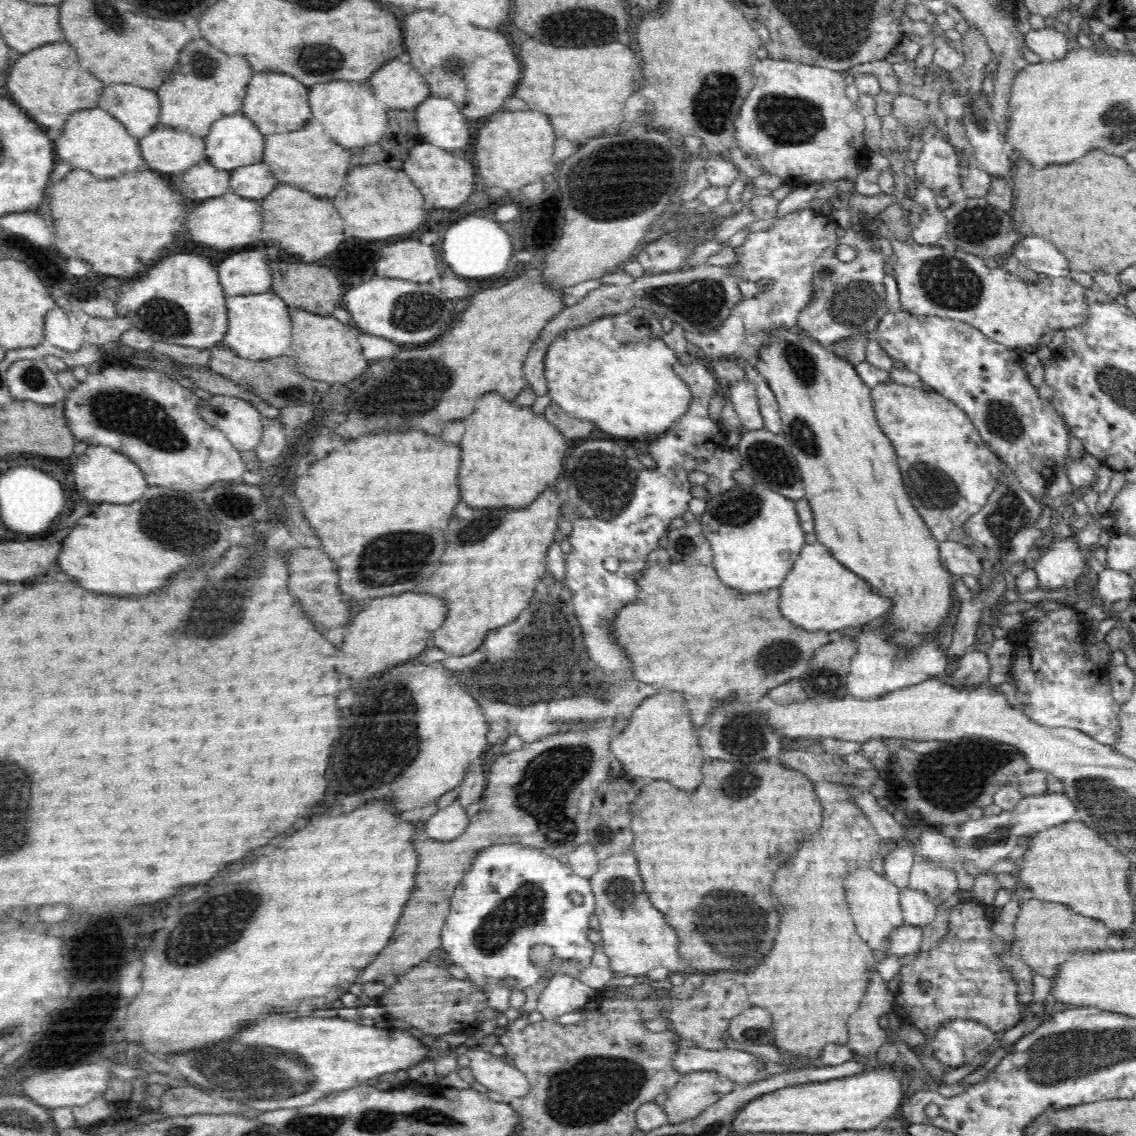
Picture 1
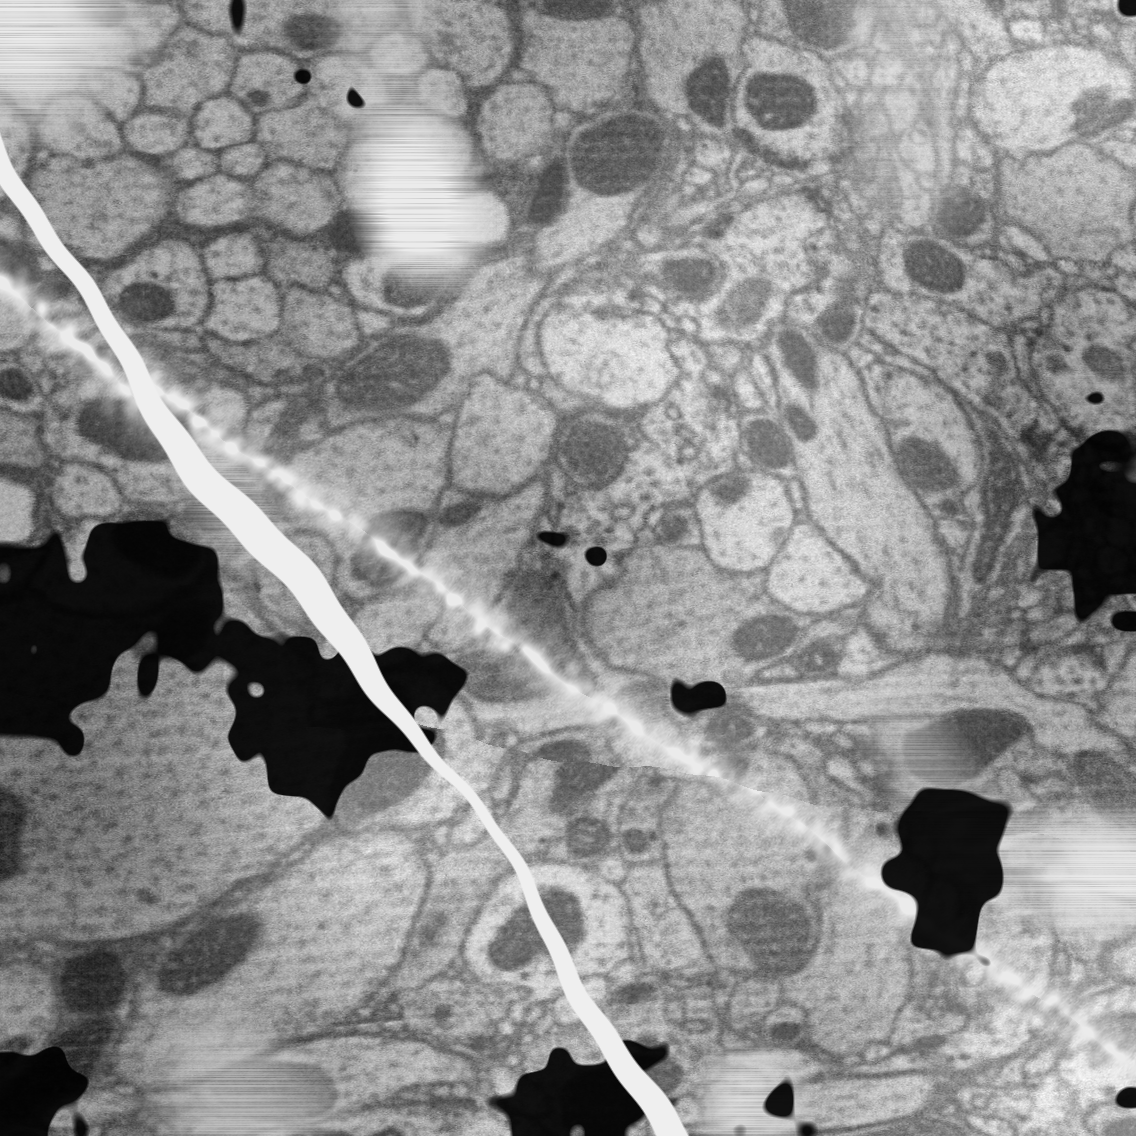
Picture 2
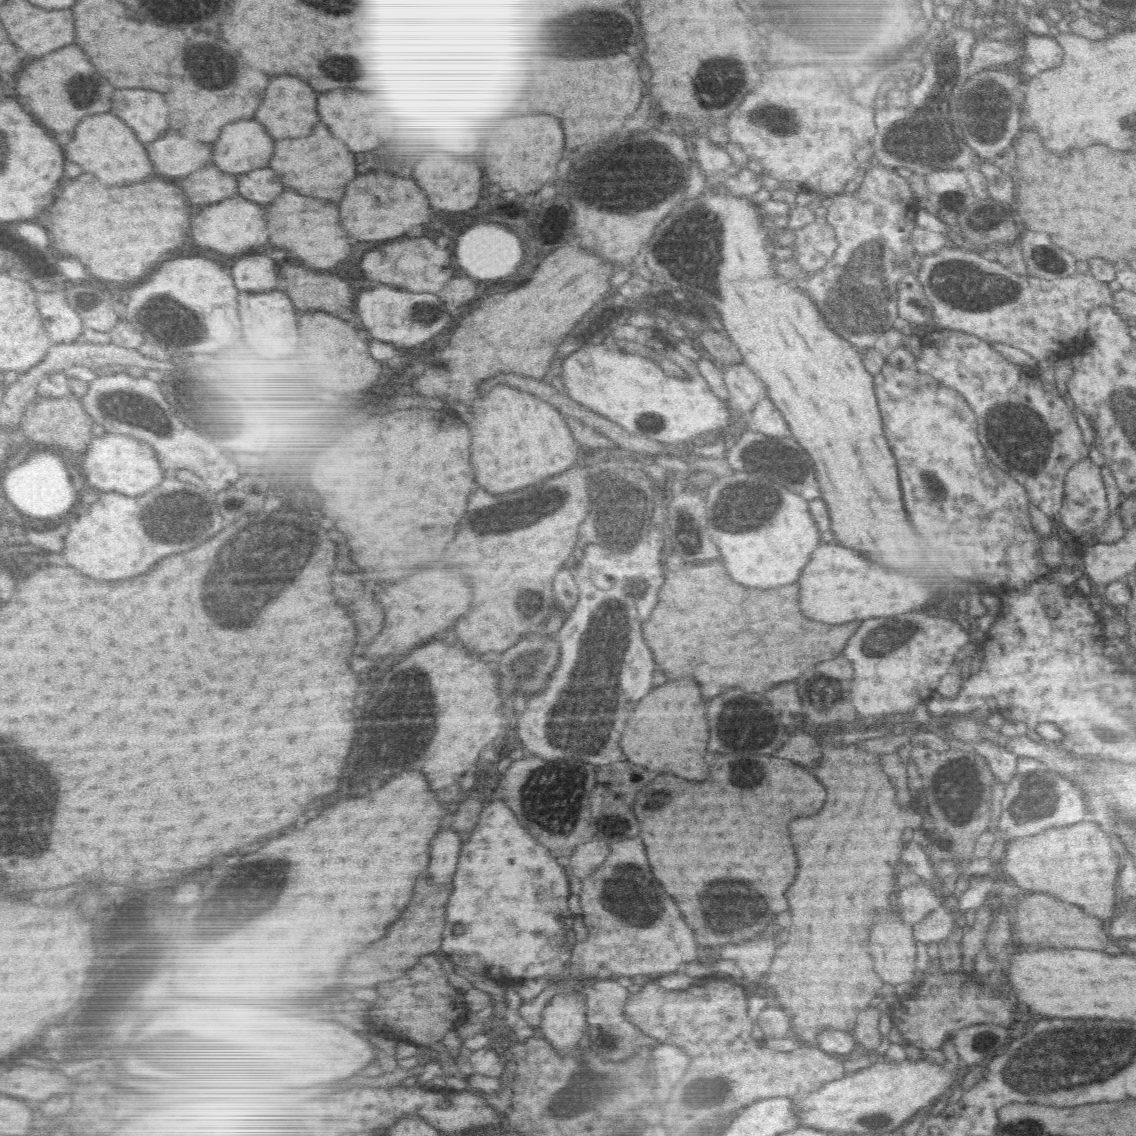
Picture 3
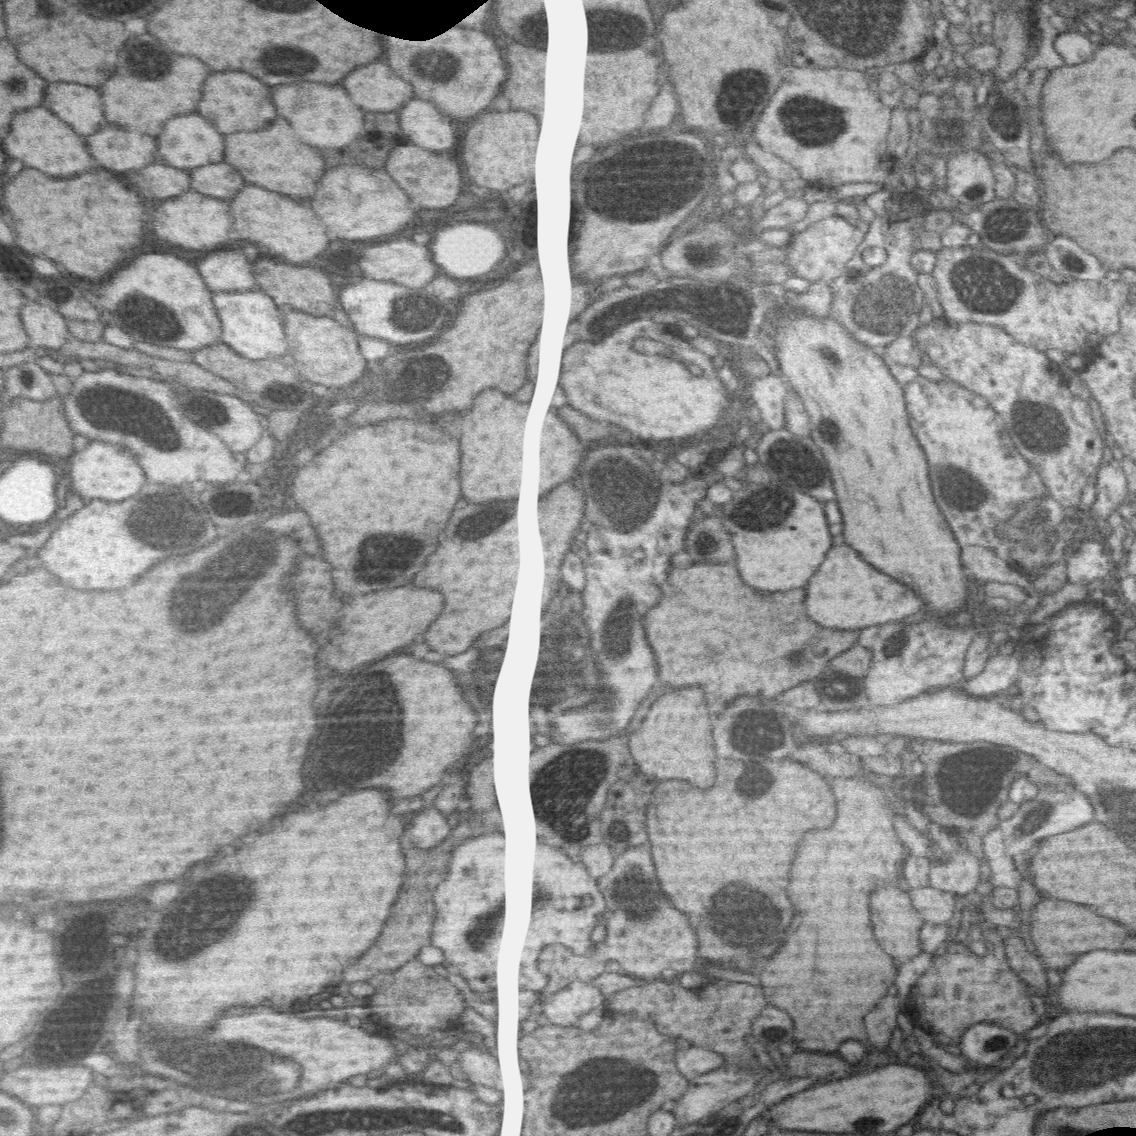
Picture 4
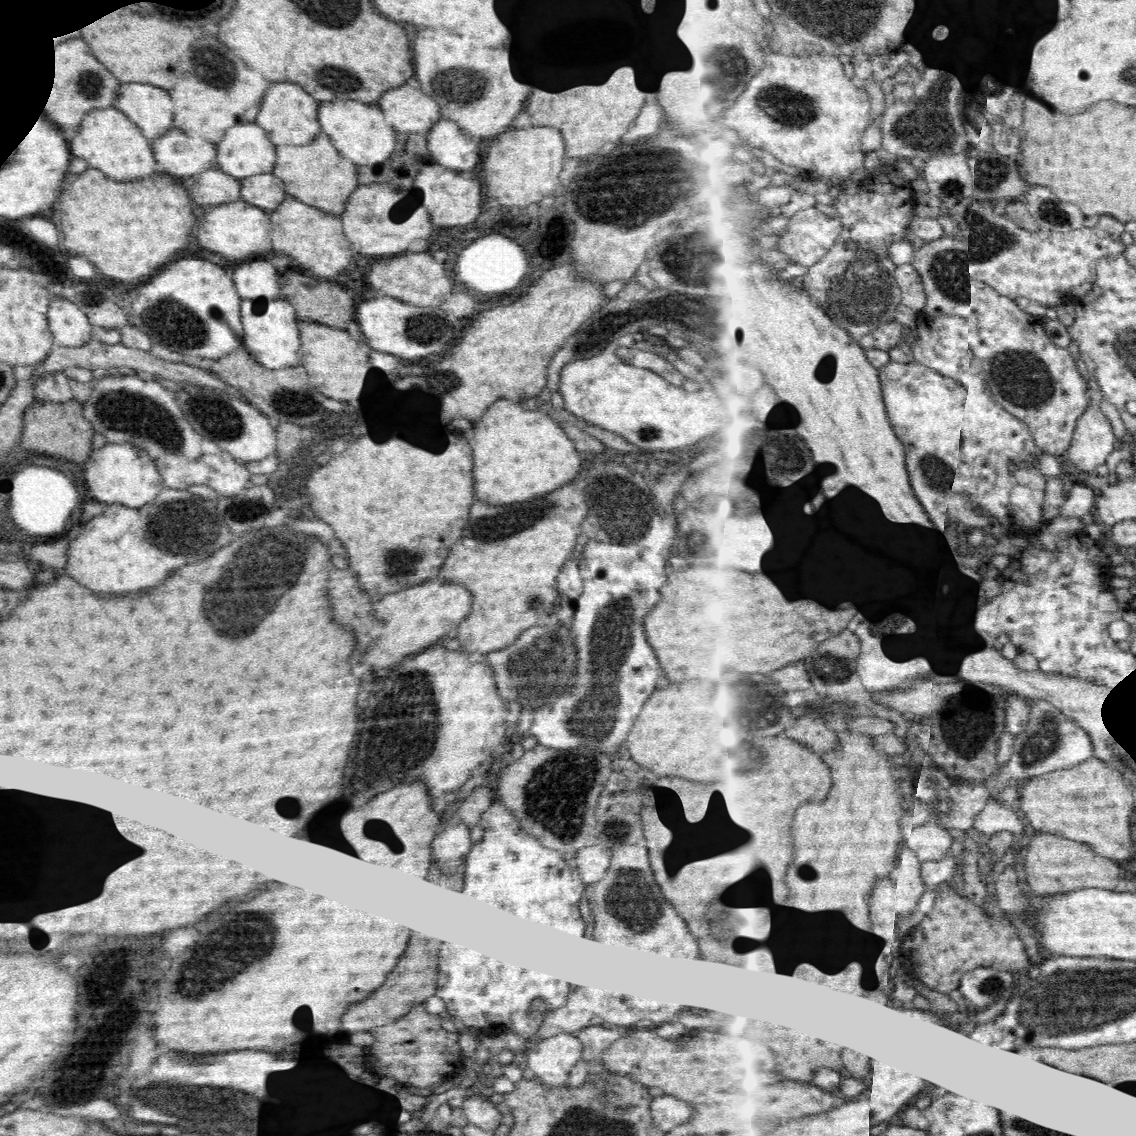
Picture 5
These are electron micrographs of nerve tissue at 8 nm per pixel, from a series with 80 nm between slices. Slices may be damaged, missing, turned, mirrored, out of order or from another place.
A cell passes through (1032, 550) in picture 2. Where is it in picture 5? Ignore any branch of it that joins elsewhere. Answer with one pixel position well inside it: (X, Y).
(1082, 498)

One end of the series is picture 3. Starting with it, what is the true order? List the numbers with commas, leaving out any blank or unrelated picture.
3, 5, 4, 1, 2

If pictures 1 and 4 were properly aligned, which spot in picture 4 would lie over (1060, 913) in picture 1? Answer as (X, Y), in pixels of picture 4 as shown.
(1077, 914)

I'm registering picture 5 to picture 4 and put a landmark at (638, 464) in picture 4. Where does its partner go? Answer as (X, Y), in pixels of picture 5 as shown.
(627, 472)

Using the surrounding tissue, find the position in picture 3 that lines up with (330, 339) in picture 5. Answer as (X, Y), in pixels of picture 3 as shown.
(326, 328)

